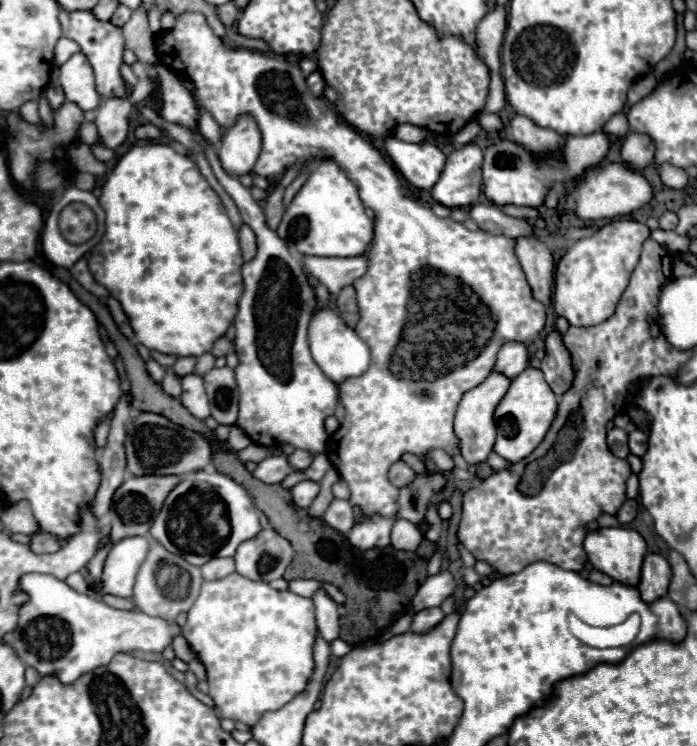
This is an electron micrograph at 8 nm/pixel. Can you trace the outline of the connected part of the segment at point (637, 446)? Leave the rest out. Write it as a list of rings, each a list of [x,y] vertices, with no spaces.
[[[634,428],[628,432],[628,446],[630,446],[630,452],[636,454],[636,456],[642,456],[646,452],[646,446],[648,446],[648,434],[640,428]]]

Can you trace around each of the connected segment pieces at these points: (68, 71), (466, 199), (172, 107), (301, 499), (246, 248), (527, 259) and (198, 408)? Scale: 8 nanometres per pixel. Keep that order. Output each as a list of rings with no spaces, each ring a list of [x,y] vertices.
[[[82,52],[74,54],[66,64],[60,66],[60,84],[66,100],[76,102],[82,110],[96,110],[100,106],[102,98],[96,92],[94,70]]]
[[[466,144],[454,150],[438,184],[432,188],[432,198],[448,208],[472,206],[482,190],[482,150],[476,144]]]
[[[156,64],[156,70],[158,70],[160,90],[164,98],[164,108],[160,116],[168,122],[176,122],[186,128],[194,128],[196,126],[196,104],[194,104],[192,94],[184,88],[178,76],[164,64]]]
[[[302,480],[290,492],[292,492],[294,504],[298,508],[308,508],[312,504],[314,496],[318,496],[318,492],[320,492],[320,484],[312,482],[312,480]]]
[[[242,224],[240,230],[238,230],[238,236],[240,236],[240,246],[242,246],[242,254],[244,254],[244,260],[252,260],[256,256],[256,236],[252,232],[250,226]]]
[[[518,236],[514,252],[528,278],[528,284],[534,290],[534,296],[540,302],[548,304],[554,282],[554,260],[550,250],[536,236]]]
[[[196,374],[184,376],[182,378],[182,398],[180,402],[184,404],[184,408],[188,408],[188,412],[192,416],[196,416],[198,420],[204,420],[210,416],[210,404],[206,400],[206,390],[204,390],[204,380]]]

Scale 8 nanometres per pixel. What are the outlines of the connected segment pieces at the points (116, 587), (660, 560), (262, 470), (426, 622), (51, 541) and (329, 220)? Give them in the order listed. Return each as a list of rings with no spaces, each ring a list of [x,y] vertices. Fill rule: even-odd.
[[[130,536],[130,540],[118,540],[112,544],[102,572],[100,590],[106,594],[130,598],[136,582],[136,572],[146,558],[148,542],[142,536]]]
[[[648,554],[644,558],[642,578],[640,578],[640,584],[638,584],[642,600],[654,602],[654,600],[666,596],[670,576],[672,576],[672,570],[670,570],[668,560],[660,554]]]
[[[282,454],[282,456],[268,456],[266,460],[262,460],[252,472],[252,476],[264,484],[280,484],[290,472],[292,468],[288,464],[288,458]]]
[[[426,608],[426,610],[420,610],[420,612],[414,616],[412,632],[428,632],[428,630],[432,630],[436,624],[440,624],[442,618],[444,618],[442,608]]]
[[[42,532],[42,534],[34,534],[34,536],[32,536],[30,548],[32,548],[34,552],[38,552],[38,554],[42,554],[42,552],[56,552],[56,550],[58,550],[62,544],[66,544],[66,542],[68,542],[68,538],[60,540],[58,536],[50,536],[50,534]]]
[[[320,160],[304,186],[286,208],[278,236],[300,254],[310,256],[362,256],[372,242],[374,222],[368,218],[354,182],[332,160]]]

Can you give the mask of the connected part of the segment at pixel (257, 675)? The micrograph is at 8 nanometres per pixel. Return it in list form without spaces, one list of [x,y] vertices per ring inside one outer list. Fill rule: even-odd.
[[[236,572],[222,578],[204,582],[198,600],[188,612],[188,620],[182,628],[182,636],[188,640],[194,654],[200,658],[208,672],[210,698],[220,710],[222,718],[238,720],[250,728],[260,720],[264,712],[280,710],[294,696],[304,692],[314,672],[314,636],[316,616],[310,598],[292,594],[290,590],[274,590],[266,582],[254,582]]]

